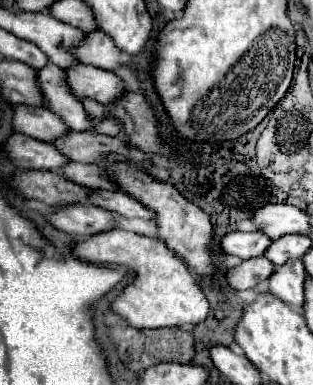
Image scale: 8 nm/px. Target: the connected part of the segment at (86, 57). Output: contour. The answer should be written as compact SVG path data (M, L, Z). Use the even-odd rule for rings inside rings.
M102 31L90 33L90 43L82 47L82 63L94 65L94 67L106 67L110 71L122 67L120 49L114 45L112 37L108 37Z

